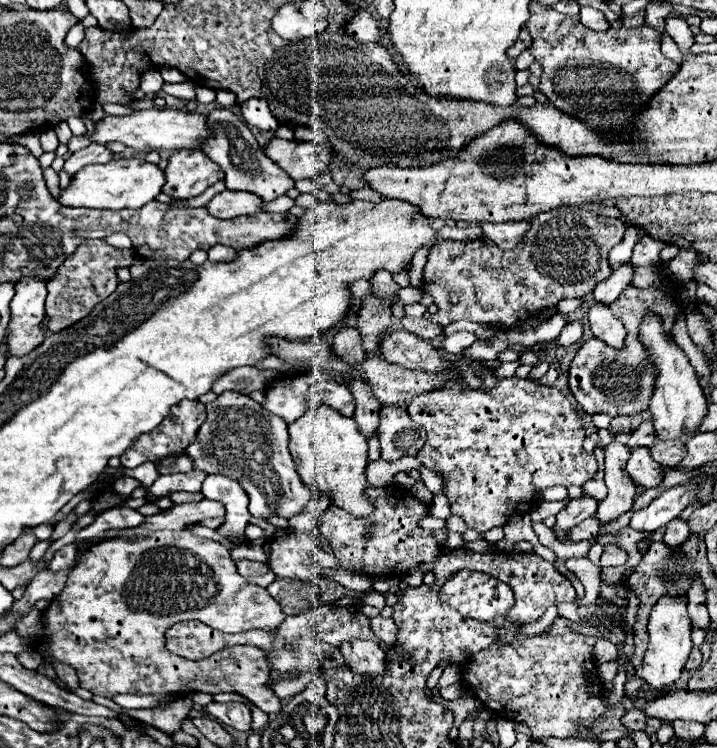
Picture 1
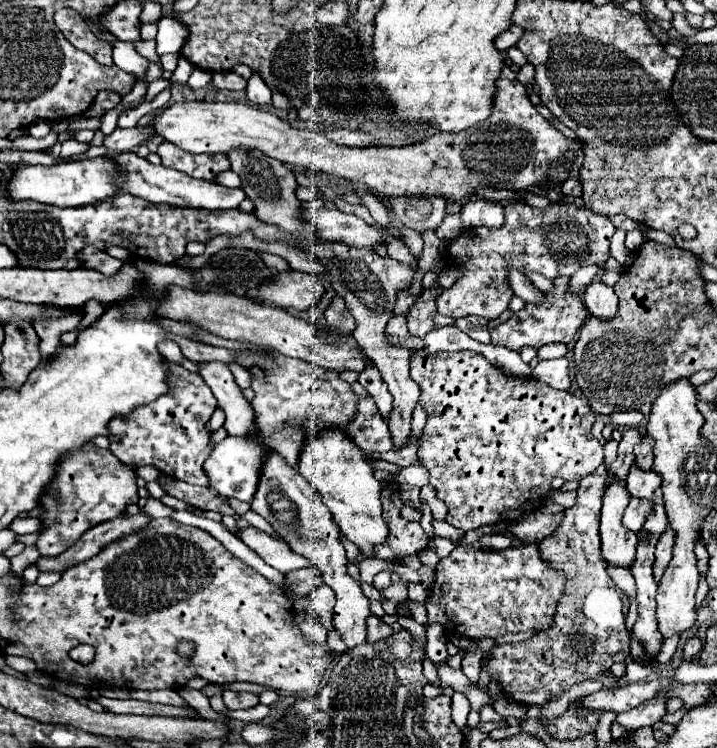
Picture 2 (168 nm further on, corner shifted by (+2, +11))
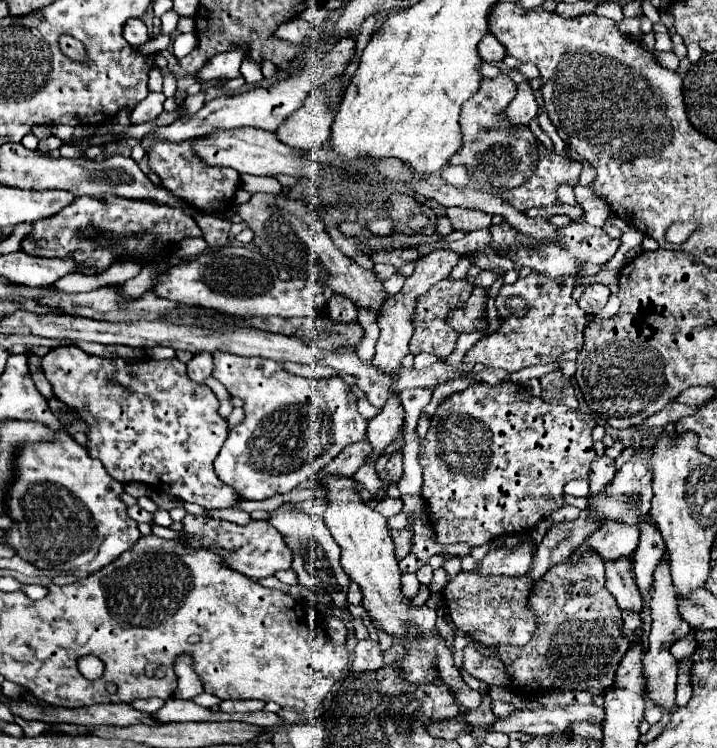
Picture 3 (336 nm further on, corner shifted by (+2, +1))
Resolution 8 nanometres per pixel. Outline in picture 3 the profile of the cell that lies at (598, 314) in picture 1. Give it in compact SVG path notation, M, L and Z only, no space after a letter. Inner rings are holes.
M592 283L586 287L584 295L578 299L578 305L586 311L586 313L596 313L600 311L600 307L604 303L608 303L608 297L610 297L610 291L606 285L600 285L600 283Z

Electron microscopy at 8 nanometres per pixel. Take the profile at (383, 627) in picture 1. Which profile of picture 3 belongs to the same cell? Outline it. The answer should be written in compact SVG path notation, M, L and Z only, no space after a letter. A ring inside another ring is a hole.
M362 639L356 643L354 649L354 671L372 671L380 669L384 665L384 653L380 651L380 645L372 639Z

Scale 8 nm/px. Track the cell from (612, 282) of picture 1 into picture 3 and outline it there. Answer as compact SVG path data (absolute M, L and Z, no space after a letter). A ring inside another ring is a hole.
M611 294L608 303L605 305L602 311L593 313L592 315L594 317L600 318L613 317L618 312L619 308L620 308L619 298L617 297L616 294Z

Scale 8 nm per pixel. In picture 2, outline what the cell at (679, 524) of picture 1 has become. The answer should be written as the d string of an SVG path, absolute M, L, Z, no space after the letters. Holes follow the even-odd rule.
M666 531L662 535L662 541L658 541L658 549L656 549L656 561L654 561L654 579L656 579L656 583L660 583L660 579L664 575L664 569L670 563L672 547L674 547L674 533Z

